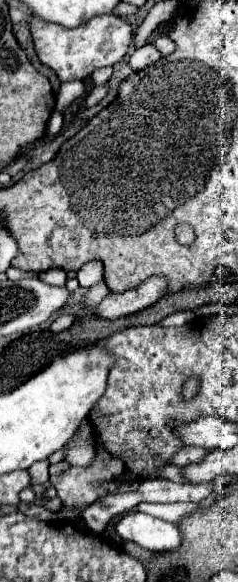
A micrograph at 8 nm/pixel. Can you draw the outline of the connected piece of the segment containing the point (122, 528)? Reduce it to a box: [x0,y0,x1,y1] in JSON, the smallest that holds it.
[116,511,182,551]

